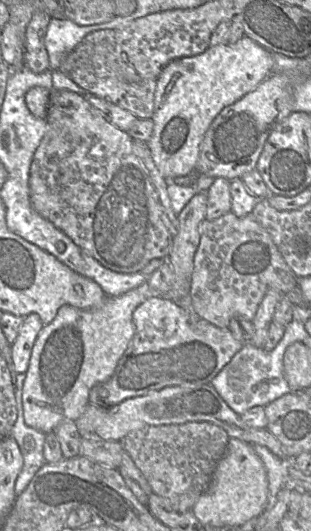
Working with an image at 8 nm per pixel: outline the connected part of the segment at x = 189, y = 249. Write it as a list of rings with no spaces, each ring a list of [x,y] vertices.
[[[198,191],[197,194],[183,208],[178,218],[178,231],[173,240],[168,262],[174,271],[174,283],[170,291],[162,298],[169,299],[173,302],[179,302],[182,298],[190,295],[192,274],[194,270],[194,257],[200,243],[200,225],[206,219],[208,194],[207,191]]]

